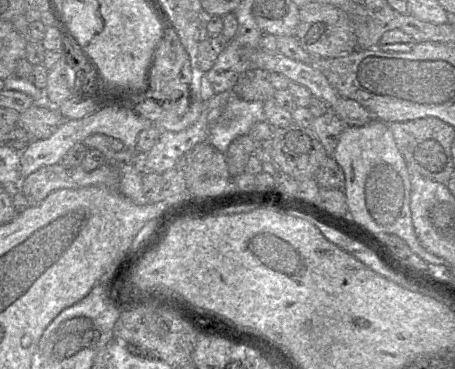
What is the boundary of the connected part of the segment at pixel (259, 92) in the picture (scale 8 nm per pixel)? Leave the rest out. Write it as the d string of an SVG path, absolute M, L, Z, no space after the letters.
M259 68L241 73L231 89L231 93L242 100L262 102L273 99L275 91L268 81L268 72Z

